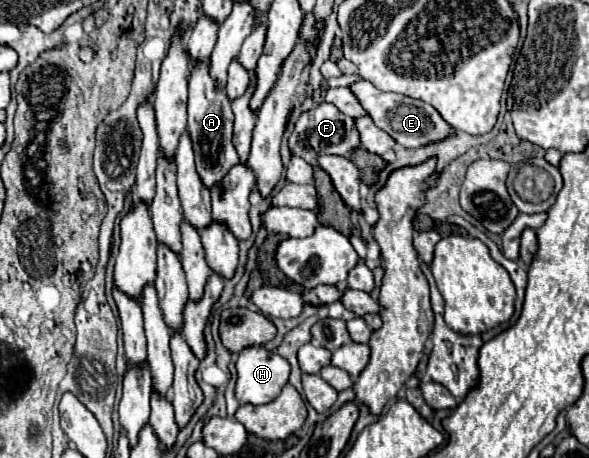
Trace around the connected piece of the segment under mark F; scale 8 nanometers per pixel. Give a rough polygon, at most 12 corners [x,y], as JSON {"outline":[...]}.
{"outline":[[334,104],[302,112],[288,138],[292,156],[348,158],[354,118]]}

